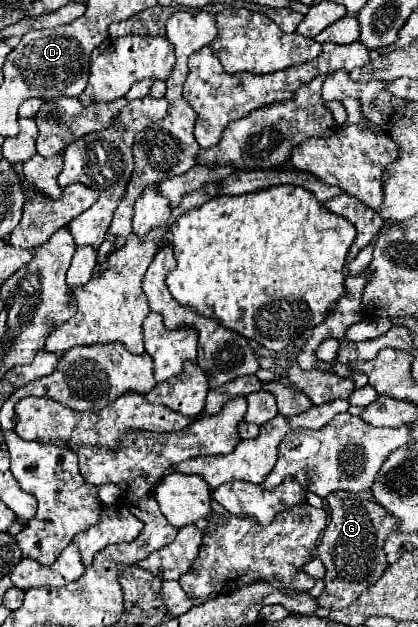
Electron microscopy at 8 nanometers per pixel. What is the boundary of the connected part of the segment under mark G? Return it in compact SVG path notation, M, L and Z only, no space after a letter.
M331 492L327 498L329 506L329 524L319 540L317 546L317 556L325 564L325 590L317 598L319 606L331 608L331 610L341 610L349 608L365 588L375 584L381 574L387 568L385 552L383 552L383 542L385 538L395 532L397 520L385 512L377 502L359 498L353 492Z

